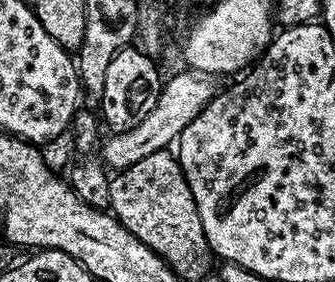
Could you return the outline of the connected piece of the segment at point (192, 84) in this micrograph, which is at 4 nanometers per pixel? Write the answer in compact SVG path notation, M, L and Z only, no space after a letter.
M194 70L182 71L177 73L171 81L168 79L164 83L157 98L157 106L153 106L153 110L149 110L149 114L145 114L145 118L141 118L137 126L124 132L108 135L108 140L106 137L102 141L103 157L101 160L108 169L122 170L141 162L141 158L149 158L149 154L157 154L170 149L178 141L185 126L189 126L189 122L193 122L193 118L197 118L197 114L201 114L205 105L216 96L217 87L215 88L216 77L214 75Z

